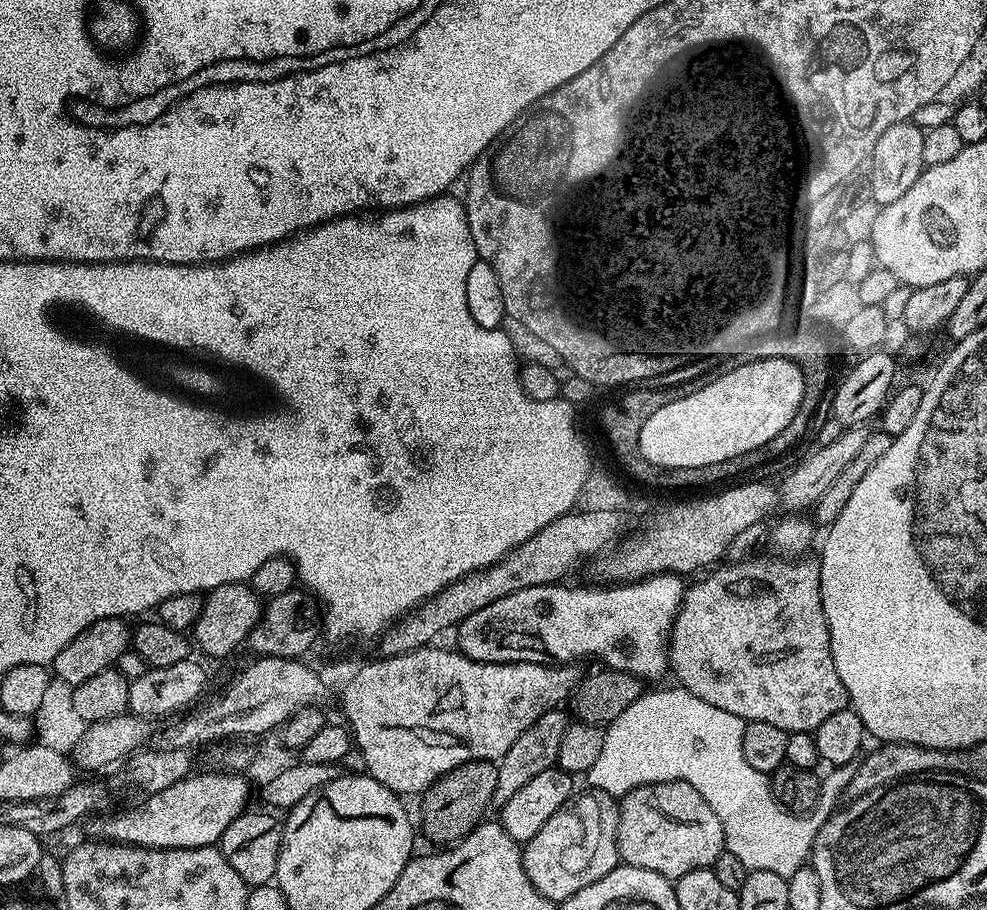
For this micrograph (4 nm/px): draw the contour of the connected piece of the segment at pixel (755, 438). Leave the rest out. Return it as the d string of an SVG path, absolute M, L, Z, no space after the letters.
M786 357L738 366L702 390L650 414L640 434L640 455L655 468L701 468L726 462L786 430L802 402L803 392L803 370Z

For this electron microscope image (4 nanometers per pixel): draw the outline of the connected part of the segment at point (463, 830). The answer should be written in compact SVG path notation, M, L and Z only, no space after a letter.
M471 760L454 770L450 770L441 778L436 780L422 794L424 800L420 804L420 816L424 819L424 832L428 836L437 836L440 840L447 842L459 842L468 833L476 829L477 824L485 819L484 811L491 809L492 799L494 798L494 788L498 782L496 773L497 765L491 760Z

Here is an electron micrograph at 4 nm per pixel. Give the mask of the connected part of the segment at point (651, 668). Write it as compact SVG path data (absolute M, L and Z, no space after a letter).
M660 573L647 576L643 580L612 584L610 588L592 590L590 588L571 588L568 582L530 586L490 606L482 606L470 614L455 629L455 647L463 656L487 664L554 664L572 666L576 660L593 656L601 660L605 669L624 672L641 682L660 680L670 672L668 662L668 638L672 635L672 623L684 600L686 584L679 575Z

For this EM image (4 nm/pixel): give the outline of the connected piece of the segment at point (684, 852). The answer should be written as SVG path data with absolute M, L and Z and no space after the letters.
M681 780L638 786L619 801L618 850L625 864L654 870L675 882L690 870L712 868L716 859L726 851L722 822L710 810L706 798Z

